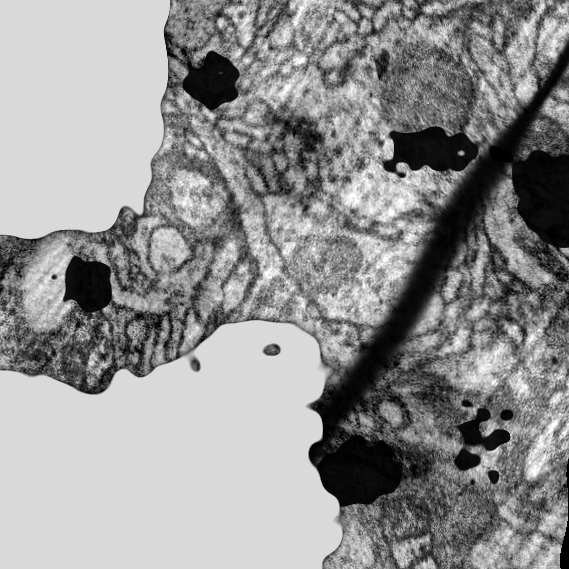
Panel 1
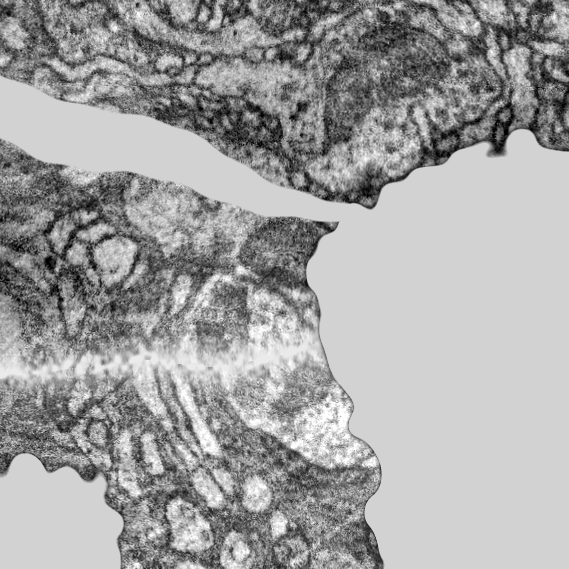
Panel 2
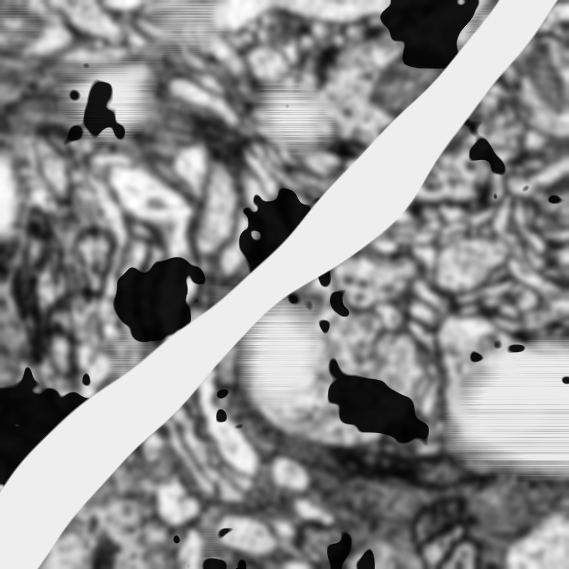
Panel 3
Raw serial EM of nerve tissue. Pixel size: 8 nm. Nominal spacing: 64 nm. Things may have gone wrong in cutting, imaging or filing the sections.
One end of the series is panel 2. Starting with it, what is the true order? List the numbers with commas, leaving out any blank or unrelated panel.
2, 1, 3

